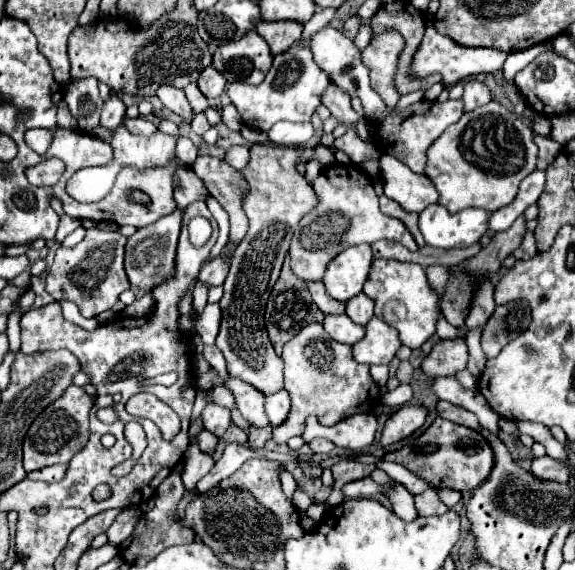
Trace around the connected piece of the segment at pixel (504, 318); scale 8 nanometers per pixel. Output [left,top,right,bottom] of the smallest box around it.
[481,300,531,358]

